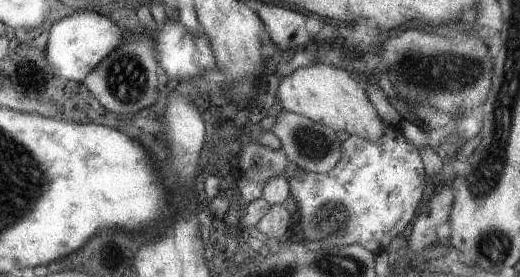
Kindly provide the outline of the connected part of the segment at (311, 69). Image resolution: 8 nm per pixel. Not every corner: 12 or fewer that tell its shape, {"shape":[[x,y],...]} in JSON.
{"shape":[[315,64],[280,78],[277,108],[377,141],[360,79]]}

